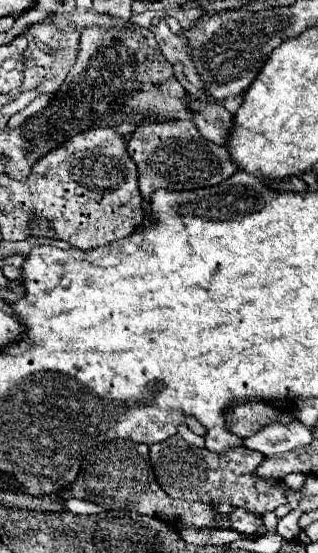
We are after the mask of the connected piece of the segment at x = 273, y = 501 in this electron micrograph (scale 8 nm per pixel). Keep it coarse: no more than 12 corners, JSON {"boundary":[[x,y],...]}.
{"boundary":[[179,434],[151,444],[159,486],[181,500],[257,516],[287,504],[257,490],[263,454],[225,454]]}

